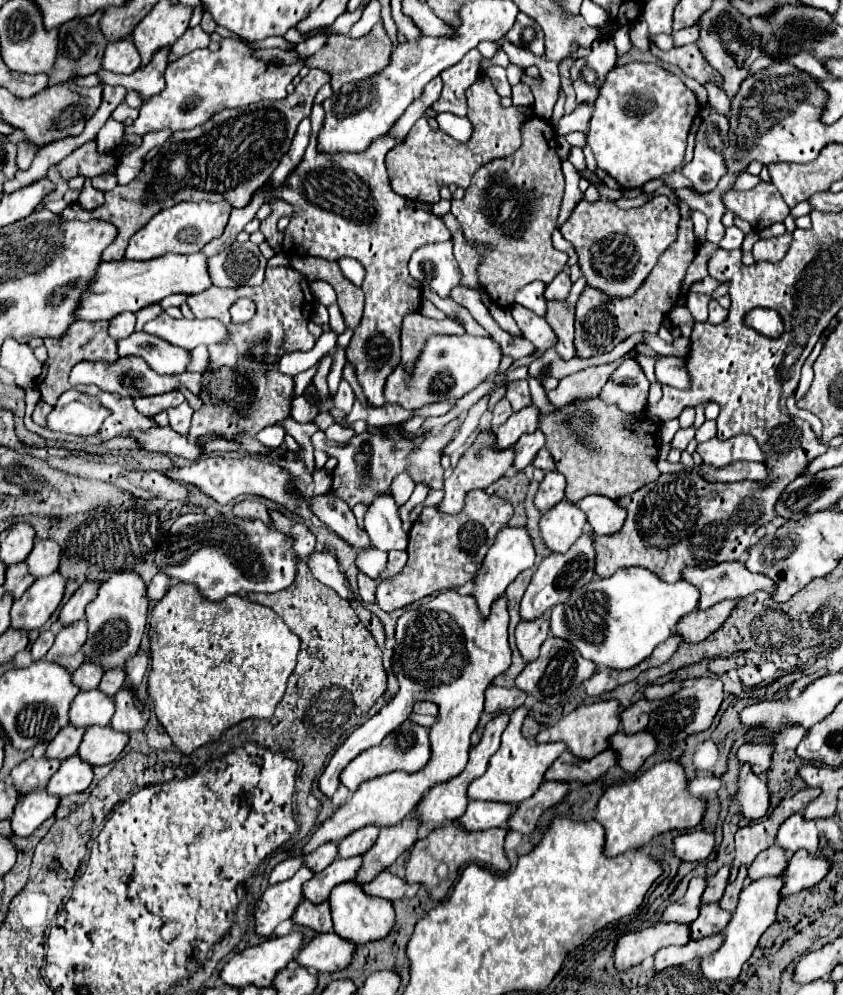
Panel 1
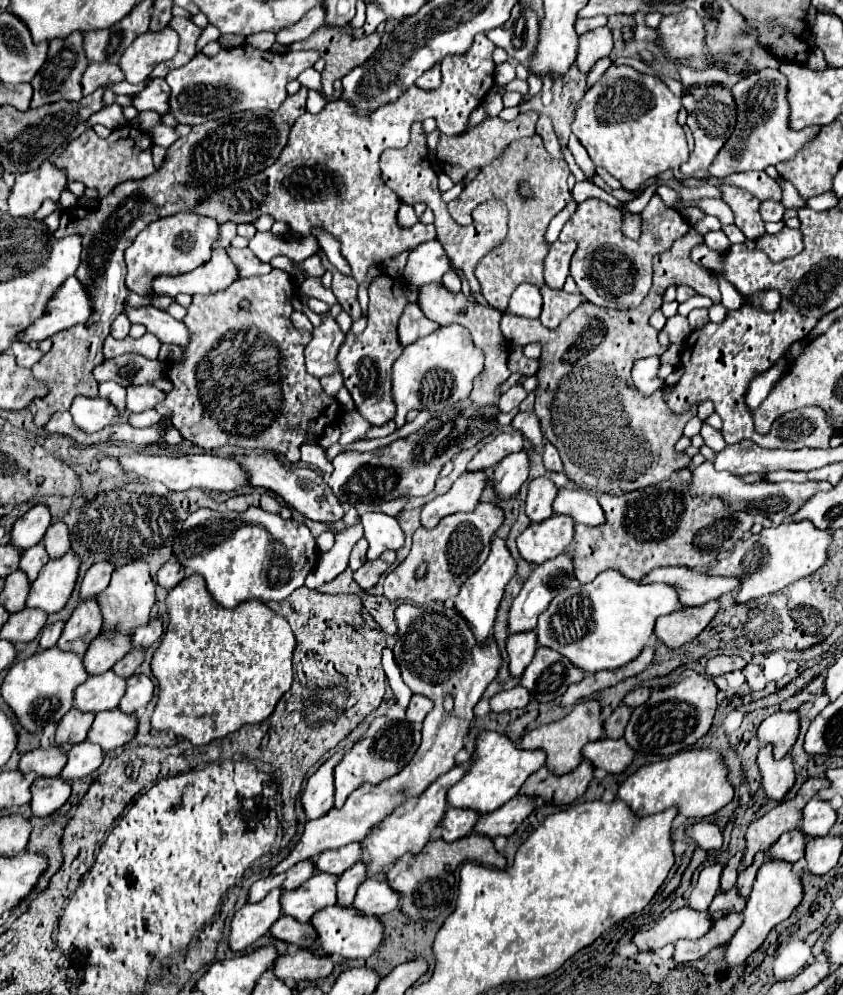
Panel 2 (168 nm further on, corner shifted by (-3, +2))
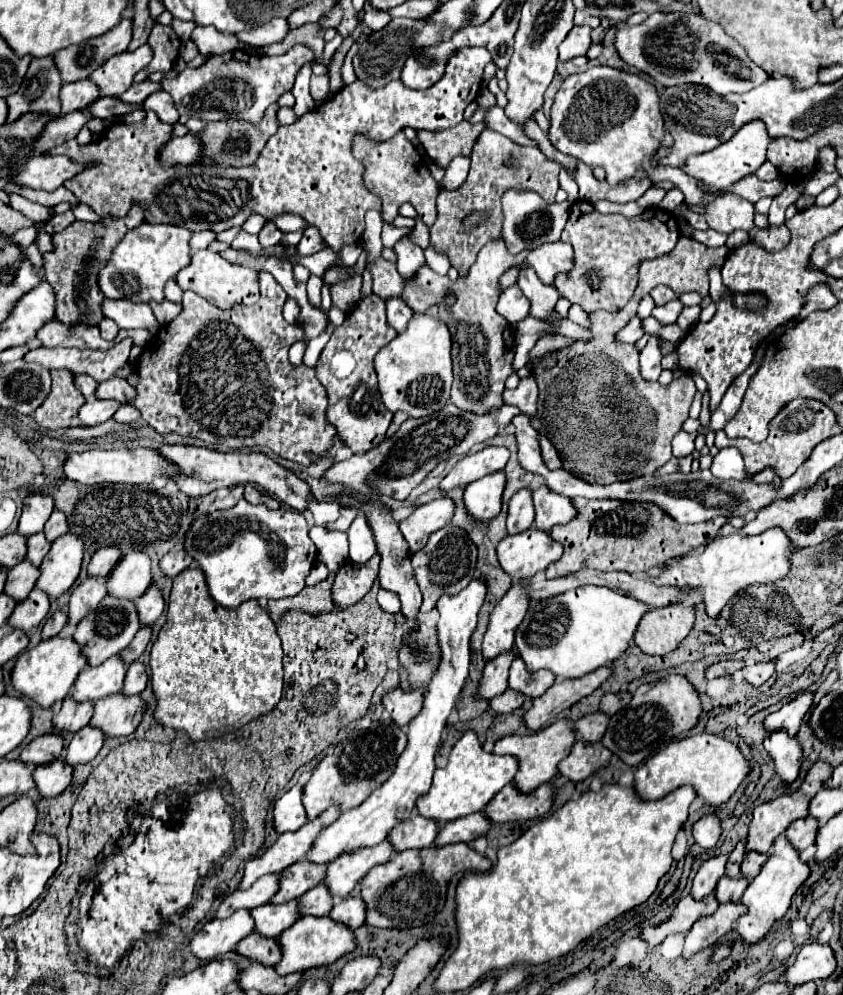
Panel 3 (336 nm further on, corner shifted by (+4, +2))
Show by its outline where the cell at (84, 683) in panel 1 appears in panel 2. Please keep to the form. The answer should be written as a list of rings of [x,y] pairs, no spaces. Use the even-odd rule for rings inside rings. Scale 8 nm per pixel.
[[[112,630],[110,634],[98,634],[86,654],[84,654],[84,666],[88,674],[104,674],[112,670],[112,666],[124,658],[124,654],[132,648],[132,634],[122,634],[118,630]]]

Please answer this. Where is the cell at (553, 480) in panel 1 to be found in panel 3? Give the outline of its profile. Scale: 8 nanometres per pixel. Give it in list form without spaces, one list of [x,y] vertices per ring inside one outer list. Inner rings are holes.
[[[521,488],[509,502],[509,516],[507,516],[507,530],[509,534],[519,534],[531,528],[535,522],[535,506],[531,502],[531,490]]]

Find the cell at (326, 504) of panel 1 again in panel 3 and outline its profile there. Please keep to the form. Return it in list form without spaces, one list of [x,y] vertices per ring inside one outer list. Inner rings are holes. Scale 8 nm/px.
[[[163,446],[159,448],[159,452],[169,458],[171,462],[175,462],[181,468],[181,476],[175,476],[173,480],[179,484],[179,488],[187,494],[187,496],[203,496],[209,494],[213,490],[221,490],[221,488],[233,488],[237,484],[253,484],[261,490],[265,490],[269,496],[277,498],[279,502],[291,506],[297,512],[305,512],[309,506],[309,500],[313,498],[311,488],[305,480],[301,480],[295,472],[291,472],[289,468],[283,468],[281,464],[277,464],[273,458],[269,458],[263,452],[251,452],[251,454],[241,454],[241,452],[217,452],[211,450],[207,446]]]

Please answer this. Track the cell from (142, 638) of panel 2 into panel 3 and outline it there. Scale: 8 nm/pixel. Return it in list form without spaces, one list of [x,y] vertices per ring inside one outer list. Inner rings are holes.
[[[155,584],[149,586],[149,590],[143,594],[143,598],[139,598],[135,602],[137,612],[139,612],[139,622],[141,626],[153,626],[155,620],[163,614],[165,610],[165,602],[163,596],[159,592],[159,588]]]

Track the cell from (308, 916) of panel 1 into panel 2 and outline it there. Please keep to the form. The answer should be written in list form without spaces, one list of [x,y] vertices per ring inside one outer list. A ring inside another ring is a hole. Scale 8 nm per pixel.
[[[278,918],[270,928],[270,936],[298,948],[310,948],[314,944],[314,930],[310,930],[310,924],[294,922],[292,918]]]

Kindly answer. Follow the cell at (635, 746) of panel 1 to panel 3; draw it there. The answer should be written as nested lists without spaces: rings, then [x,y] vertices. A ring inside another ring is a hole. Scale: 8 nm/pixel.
[[[575,742],[571,754],[559,764],[559,774],[571,778],[573,782],[581,782],[591,774],[609,766],[611,752],[601,742]]]

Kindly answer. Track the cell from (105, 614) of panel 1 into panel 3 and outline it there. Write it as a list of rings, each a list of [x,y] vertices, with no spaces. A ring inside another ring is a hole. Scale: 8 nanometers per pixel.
[[[131,552],[115,566],[107,578],[107,594],[115,598],[137,600],[151,584],[151,562],[147,554]]]

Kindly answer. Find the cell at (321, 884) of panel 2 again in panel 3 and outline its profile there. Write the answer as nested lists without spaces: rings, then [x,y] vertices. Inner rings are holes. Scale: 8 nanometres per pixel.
[[[295,898],[295,902],[285,902],[279,906],[257,906],[255,910],[251,910],[251,916],[255,918],[255,930],[259,934],[277,938],[279,934],[283,934],[283,930],[293,926],[295,920],[299,920],[299,898]]]

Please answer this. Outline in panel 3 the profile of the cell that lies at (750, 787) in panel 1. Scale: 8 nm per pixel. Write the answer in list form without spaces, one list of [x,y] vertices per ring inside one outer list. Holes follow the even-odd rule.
[[[779,730],[773,734],[767,734],[763,740],[765,752],[771,756],[775,764],[775,774],[781,778],[783,784],[791,784],[801,768],[801,748],[795,738],[787,736],[787,732]]]

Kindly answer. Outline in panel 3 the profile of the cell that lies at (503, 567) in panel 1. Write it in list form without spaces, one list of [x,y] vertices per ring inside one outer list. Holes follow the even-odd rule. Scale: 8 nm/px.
[[[477,576],[459,594],[453,594],[453,596],[443,594],[443,598],[439,598],[437,610],[441,618],[437,622],[437,632],[439,632],[439,646],[441,646],[441,664],[433,680],[429,682],[429,692],[425,694],[421,714],[413,718],[409,724],[409,732],[407,732],[409,744],[405,752],[399,756],[397,768],[391,774],[391,778],[383,786],[373,790],[363,804],[343,812],[339,820],[335,820],[327,830],[323,830],[323,834],[319,834],[319,838],[315,840],[313,848],[307,854],[309,862],[317,862],[317,864],[331,862],[343,852],[357,850],[359,846],[379,844],[393,826],[403,822],[403,818],[411,816],[411,810],[415,808],[415,798],[421,798],[431,788],[431,780],[435,772],[433,756],[441,742],[441,730],[451,710],[455,708],[455,698],[459,698],[459,690],[463,688],[463,682],[469,676],[469,664],[471,664],[469,640],[477,628],[477,614],[487,596],[485,582],[487,580],[483,576]]]

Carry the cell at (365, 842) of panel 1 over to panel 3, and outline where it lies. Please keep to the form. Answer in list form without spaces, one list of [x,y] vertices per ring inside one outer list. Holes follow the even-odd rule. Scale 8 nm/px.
[[[295,862],[281,874],[279,892],[271,898],[273,904],[283,904],[291,898],[303,896],[307,890],[315,888],[323,882],[323,874],[327,874],[325,866],[315,866],[315,862]]]

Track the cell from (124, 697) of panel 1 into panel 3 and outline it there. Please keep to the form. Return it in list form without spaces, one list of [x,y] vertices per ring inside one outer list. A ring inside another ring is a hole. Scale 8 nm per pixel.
[[[137,660],[129,666],[127,670],[127,678],[123,682],[123,694],[125,696],[135,696],[135,694],[141,694],[147,686],[147,674],[145,674],[145,666]]]

